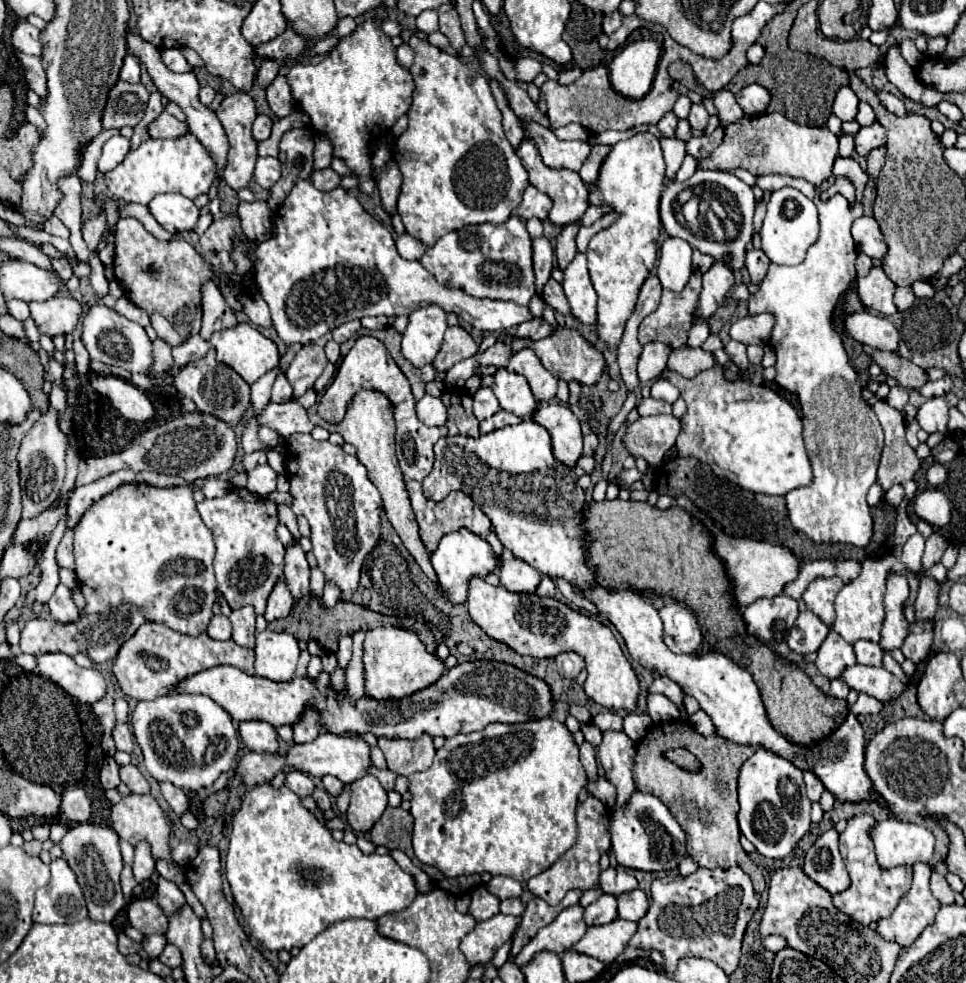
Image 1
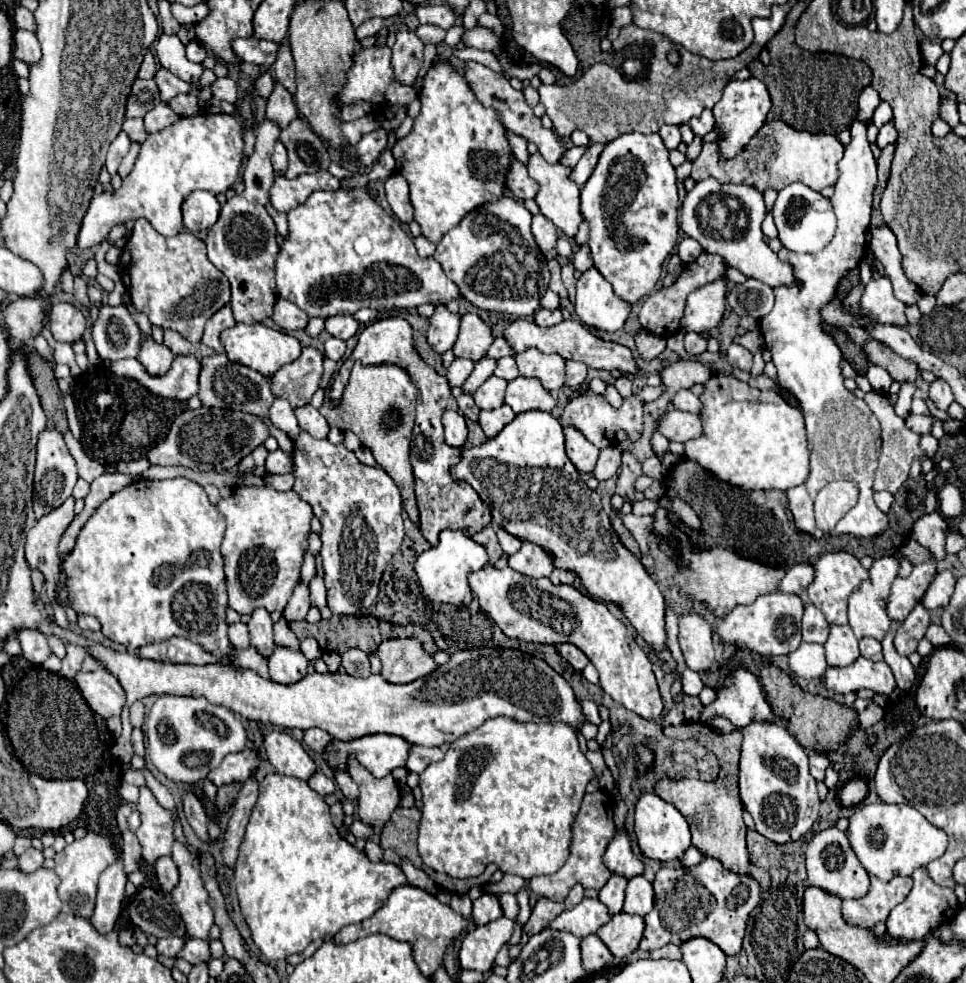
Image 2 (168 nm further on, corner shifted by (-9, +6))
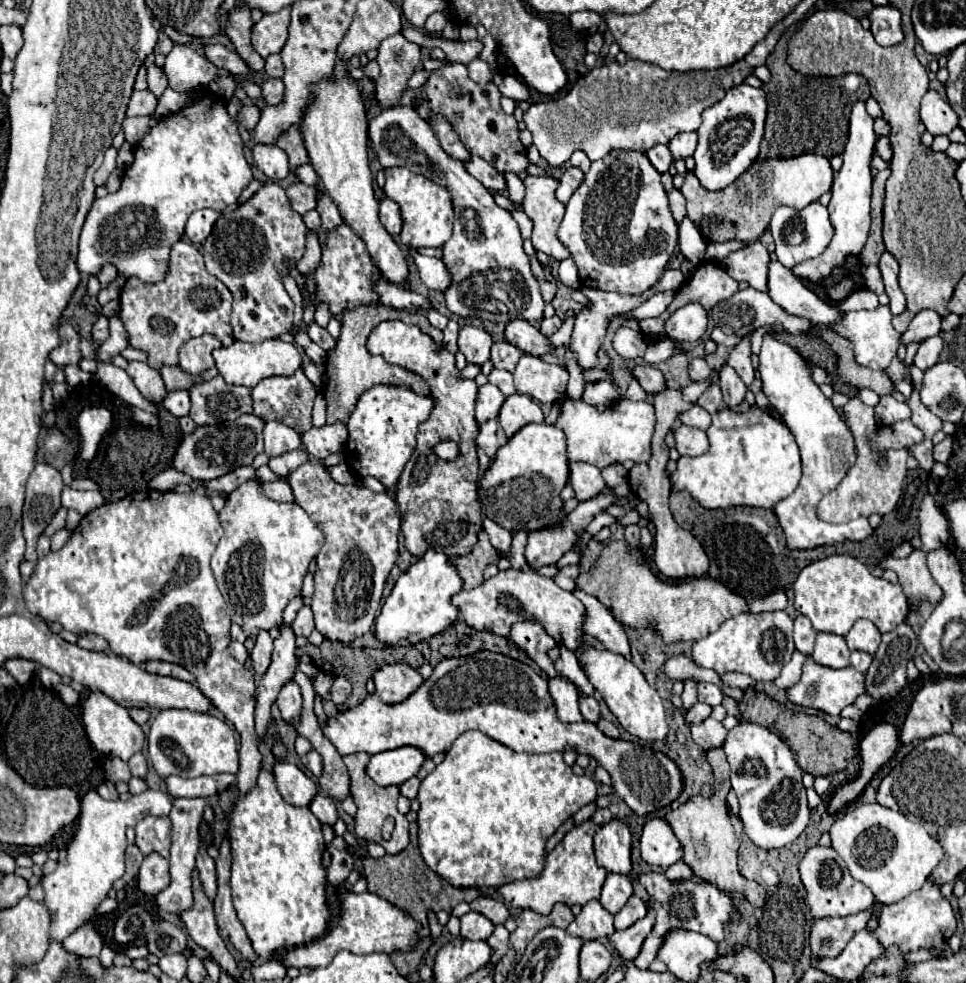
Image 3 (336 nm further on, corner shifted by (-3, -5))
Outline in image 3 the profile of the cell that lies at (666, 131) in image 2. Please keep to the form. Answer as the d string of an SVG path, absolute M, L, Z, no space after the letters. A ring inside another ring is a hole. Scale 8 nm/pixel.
M655 145L653 149L649 149L649 151L647 151L647 159L651 161L651 165L653 165L659 173L667 173L667 171L669 171L669 165L673 163L667 145Z

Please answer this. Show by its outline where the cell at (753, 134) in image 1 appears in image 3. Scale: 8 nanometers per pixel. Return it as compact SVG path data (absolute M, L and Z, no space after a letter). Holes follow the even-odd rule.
M811 153L791 159L755 161L751 169L747 169L733 185L729 185L729 189L723 189L721 193L709 193L701 187L693 173L687 173L681 193L687 199L687 215L701 229L703 239L719 243L735 239L755 243L767 231L771 215L779 205L803 209L827 193L831 189L831 183L833 169L829 165L829 159Z

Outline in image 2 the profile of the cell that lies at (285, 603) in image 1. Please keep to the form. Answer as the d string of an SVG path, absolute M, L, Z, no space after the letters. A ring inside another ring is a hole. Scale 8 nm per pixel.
M281 616L281 620L277 620L273 624L273 632L275 632L275 644L281 644L281 646L295 646L295 650L299 648L299 640L295 638L295 634L289 630L287 626L287 620Z

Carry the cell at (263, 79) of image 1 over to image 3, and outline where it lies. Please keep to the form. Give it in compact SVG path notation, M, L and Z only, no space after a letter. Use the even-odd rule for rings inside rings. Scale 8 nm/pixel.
M251 103L251 105L245 105L241 111L239 111L239 115L237 115L237 121L247 129L247 131L253 131L255 129L255 125L257 125L257 121L259 121L259 107L255 105L255 103Z

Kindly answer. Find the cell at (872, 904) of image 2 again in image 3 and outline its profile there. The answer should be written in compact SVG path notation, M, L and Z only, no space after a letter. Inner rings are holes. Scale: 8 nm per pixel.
M871 909L861 911L857 915L849 915L849 917L817 919L809 935L811 959L837 957L853 939L853 935L867 927L869 917L871 917Z

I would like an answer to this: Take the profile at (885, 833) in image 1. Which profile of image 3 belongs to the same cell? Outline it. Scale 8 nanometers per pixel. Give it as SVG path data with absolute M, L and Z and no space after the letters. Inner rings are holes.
M853 803L839 811L831 825L831 847L847 863L853 879L865 883L877 901L891 905L921 889L925 879L943 859L941 843L931 837L923 825L879 803Z

